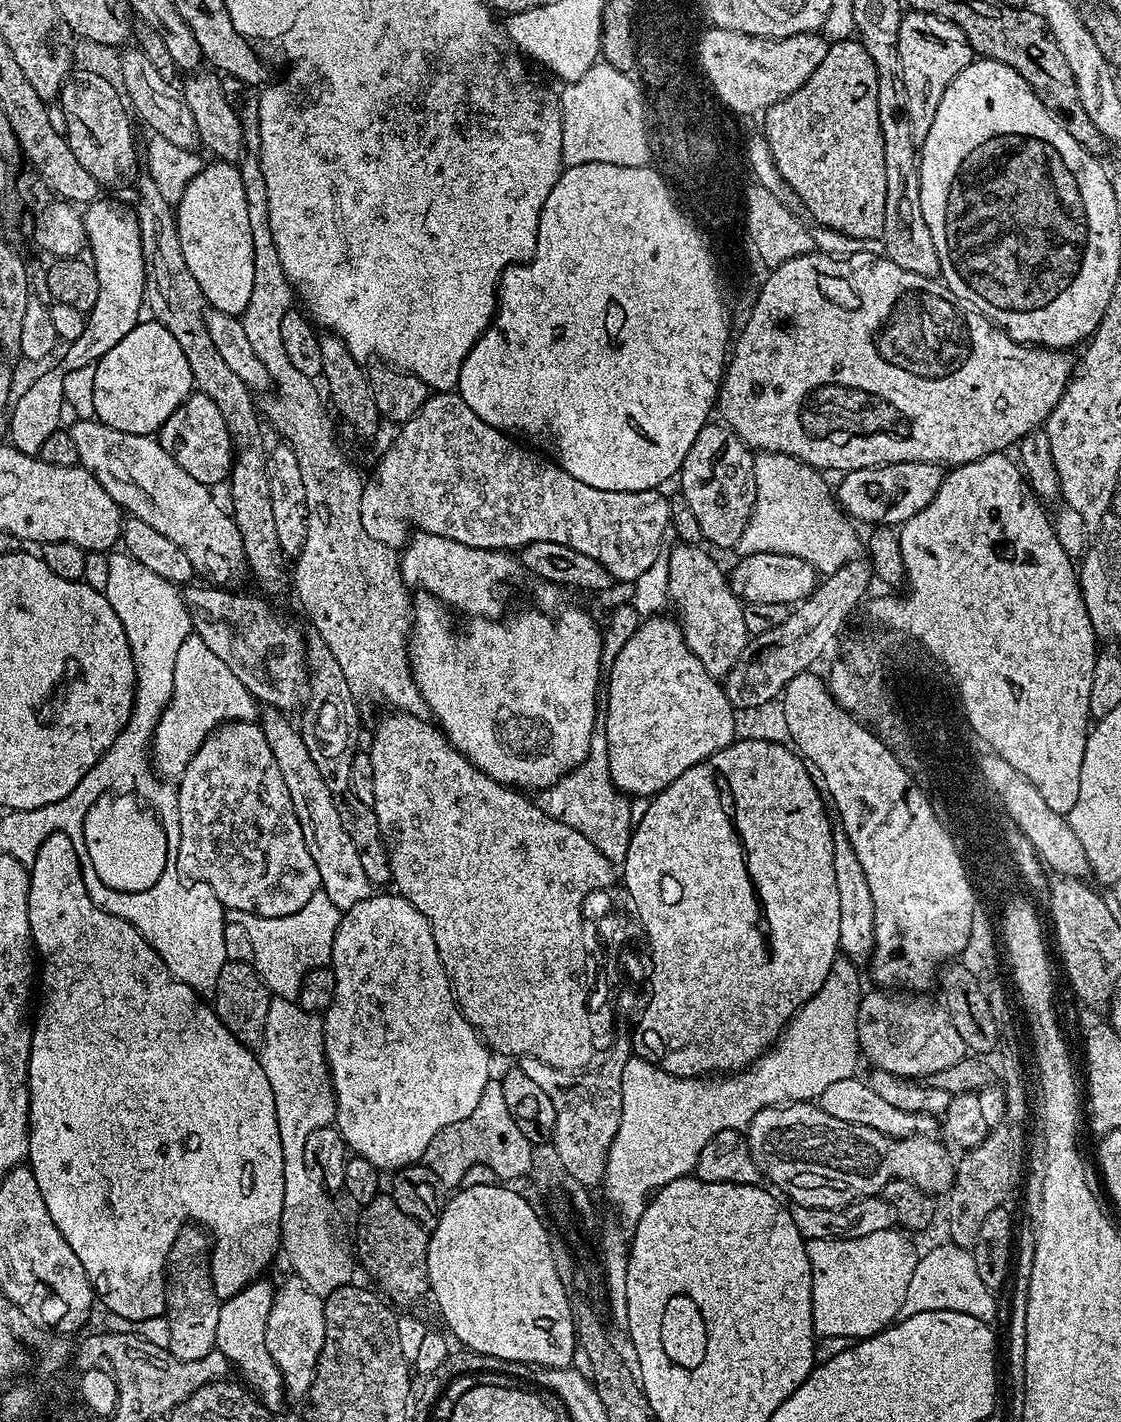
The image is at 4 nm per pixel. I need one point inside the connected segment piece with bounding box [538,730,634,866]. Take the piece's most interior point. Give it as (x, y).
(585, 800)

